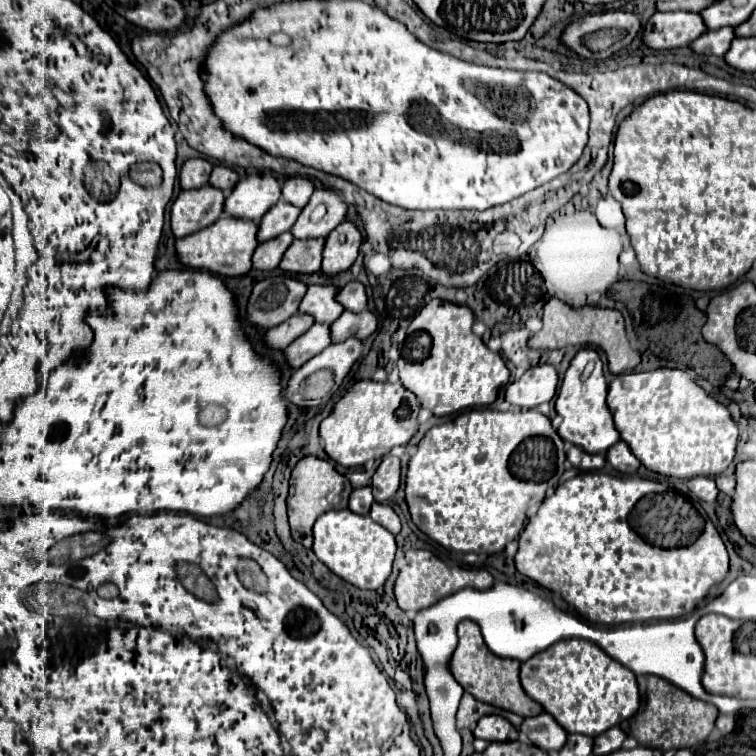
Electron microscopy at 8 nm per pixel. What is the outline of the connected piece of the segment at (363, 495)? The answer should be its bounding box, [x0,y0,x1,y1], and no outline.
[350,486,374,514]

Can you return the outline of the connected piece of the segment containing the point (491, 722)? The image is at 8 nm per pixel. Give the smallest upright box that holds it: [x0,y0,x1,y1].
[474,716,518,742]

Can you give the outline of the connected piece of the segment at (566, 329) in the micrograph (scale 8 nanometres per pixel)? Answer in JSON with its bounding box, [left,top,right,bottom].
[528,298,640,374]

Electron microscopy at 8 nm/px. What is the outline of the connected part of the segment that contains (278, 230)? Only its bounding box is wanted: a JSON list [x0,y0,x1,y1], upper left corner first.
[256,200,300,242]

